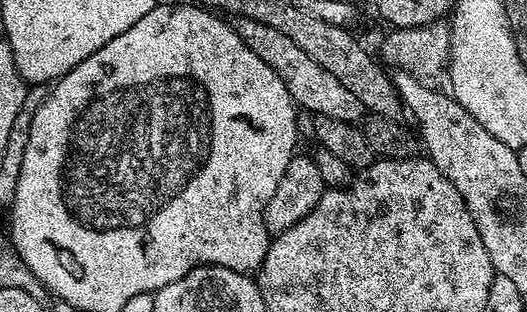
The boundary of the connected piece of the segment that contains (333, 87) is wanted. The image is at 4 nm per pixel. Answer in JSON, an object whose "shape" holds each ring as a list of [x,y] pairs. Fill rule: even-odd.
{"shape":[[[239,18],[233,28],[246,42],[248,49],[252,49],[252,53],[256,53],[256,57],[260,57],[260,61],[264,61],[264,65],[268,65],[268,69],[272,69],[280,81],[284,81],[288,93],[301,110],[310,111],[313,116],[336,117],[336,121],[345,123],[357,124],[363,118],[364,108],[360,97],[355,97],[346,86],[340,85],[340,81],[336,81],[336,77],[332,77],[324,65],[316,65],[316,61],[312,61],[312,57],[308,57],[308,53],[304,53],[304,49],[300,49],[300,45],[296,45],[296,41],[291,41],[286,34],[272,29],[272,25],[264,25],[264,21],[244,18]]]}

